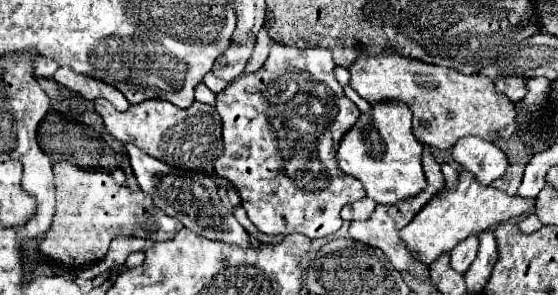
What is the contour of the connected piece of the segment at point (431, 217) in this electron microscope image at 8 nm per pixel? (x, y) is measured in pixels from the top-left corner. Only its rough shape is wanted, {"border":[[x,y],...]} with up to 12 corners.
{"border":[[460,171],[400,229],[424,265],[492,225],[524,215],[510,197]]}

